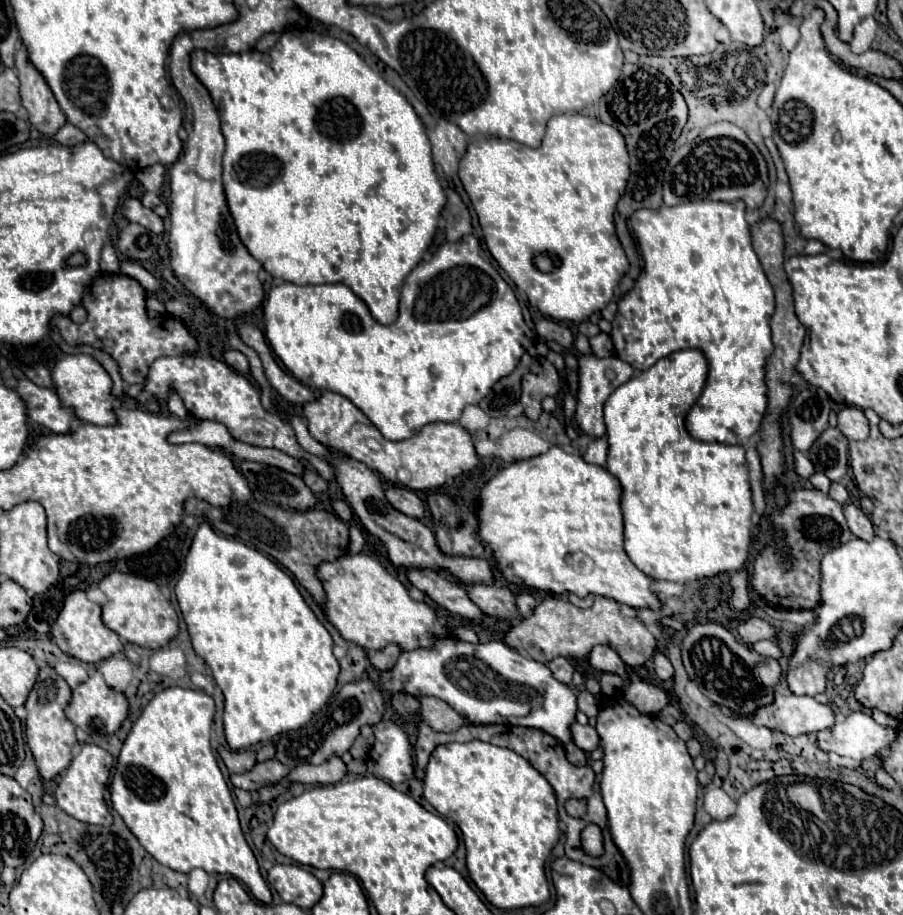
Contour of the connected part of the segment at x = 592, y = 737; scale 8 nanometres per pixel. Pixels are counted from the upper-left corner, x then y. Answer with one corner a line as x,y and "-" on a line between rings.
574,723
570,727
572,731
572,741
586,753
594,751
598,745
600,745
600,737
596,733
596,729
592,725
580,725
580,723

